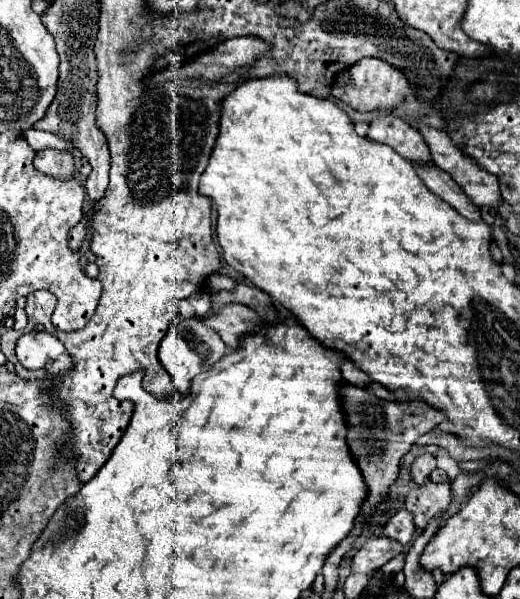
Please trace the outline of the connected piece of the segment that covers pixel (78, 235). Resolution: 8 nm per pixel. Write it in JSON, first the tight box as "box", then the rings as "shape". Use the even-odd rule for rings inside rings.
{"box":[70,218,90,250],"shape":[[[82,218],[72,230],[70,230],[70,248],[78,250],[82,242],[88,238],[88,228],[90,228],[90,218]]]}

